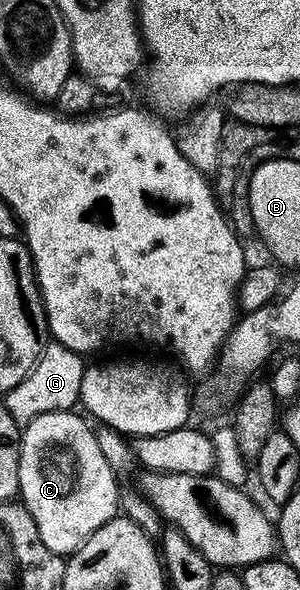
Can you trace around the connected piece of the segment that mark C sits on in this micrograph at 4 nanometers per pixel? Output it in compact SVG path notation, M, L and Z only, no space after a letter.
M75 410L44 412L34 416L20 432L18 495L30 517L34 517L34 525L38 525L38 537L42 537L42 545L61 557L71 556L95 531L102 529L102 525L117 518L122 503L122 490L116 484L117 472L113 471L106 457L102 457L102 449L98 449L96 438L76 439L87 433L89 423L83 414L76 414Z

